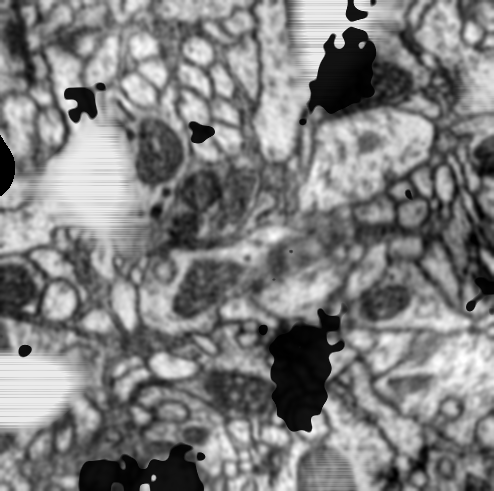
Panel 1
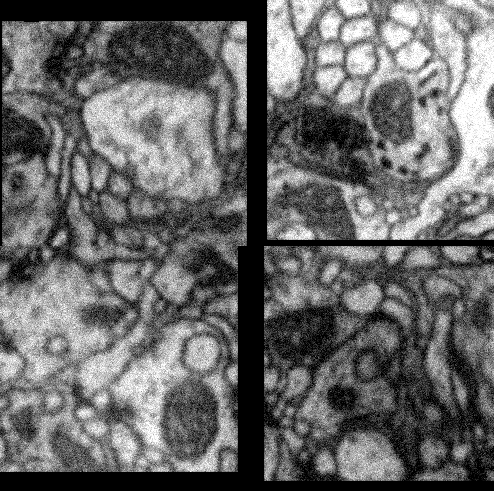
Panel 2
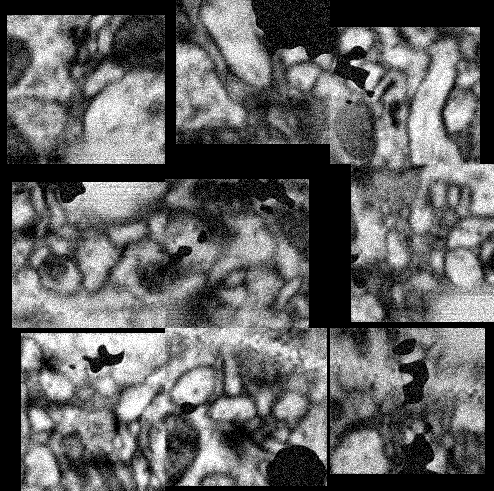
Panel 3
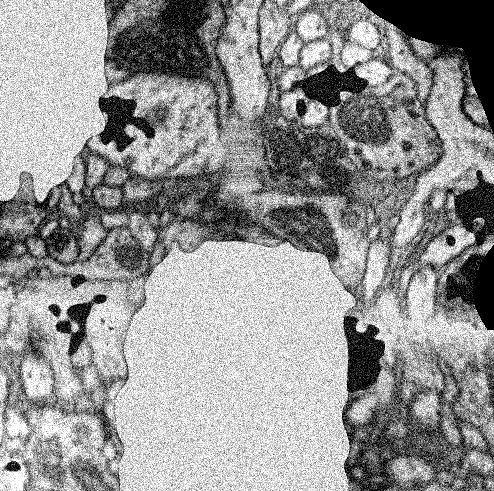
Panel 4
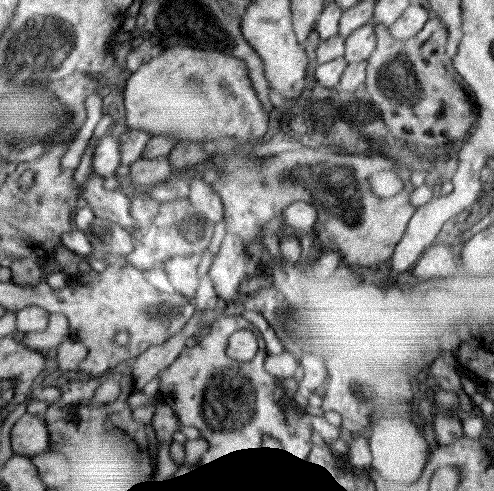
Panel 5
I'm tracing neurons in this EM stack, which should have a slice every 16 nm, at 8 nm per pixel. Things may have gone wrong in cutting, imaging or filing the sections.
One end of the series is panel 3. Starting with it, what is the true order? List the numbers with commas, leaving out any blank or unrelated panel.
3, 4, 1, 2, 5

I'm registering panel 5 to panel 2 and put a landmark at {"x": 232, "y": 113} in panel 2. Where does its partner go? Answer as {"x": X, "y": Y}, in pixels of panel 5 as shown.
{"x": 265, "y": 77}

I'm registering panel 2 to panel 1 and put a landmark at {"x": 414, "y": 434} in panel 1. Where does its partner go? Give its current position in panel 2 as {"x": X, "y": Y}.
{"x": 89, "y": 369}

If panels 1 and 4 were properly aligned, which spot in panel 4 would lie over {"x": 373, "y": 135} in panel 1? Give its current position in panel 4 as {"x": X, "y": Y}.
{"x": 151, "y": 109}

